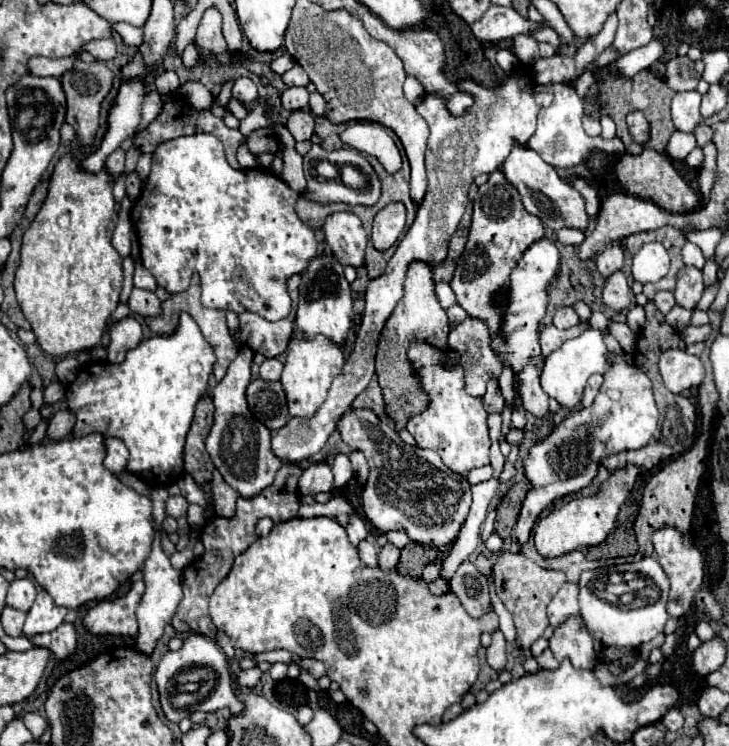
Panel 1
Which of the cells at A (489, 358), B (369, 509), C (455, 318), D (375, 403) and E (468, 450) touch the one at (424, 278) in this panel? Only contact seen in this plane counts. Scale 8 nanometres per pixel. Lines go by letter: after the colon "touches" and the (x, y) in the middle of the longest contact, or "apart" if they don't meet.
A: touches (447, 340)
B: touches (392, 423)
C: touches (447, 319)
D: touches (381, 393)
E: touches (419, 376)

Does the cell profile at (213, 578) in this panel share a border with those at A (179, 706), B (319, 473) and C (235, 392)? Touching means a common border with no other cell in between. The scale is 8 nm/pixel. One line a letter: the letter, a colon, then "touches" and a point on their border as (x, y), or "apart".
A: touches (203, 635)
B: touches (297, 482)
C: touches (265, 488)

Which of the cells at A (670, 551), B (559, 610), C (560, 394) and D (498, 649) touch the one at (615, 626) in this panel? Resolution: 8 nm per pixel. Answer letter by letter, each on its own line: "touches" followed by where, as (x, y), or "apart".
A: touches (669, 584)
B: touches (577, 599)
C: apart
D: apart

